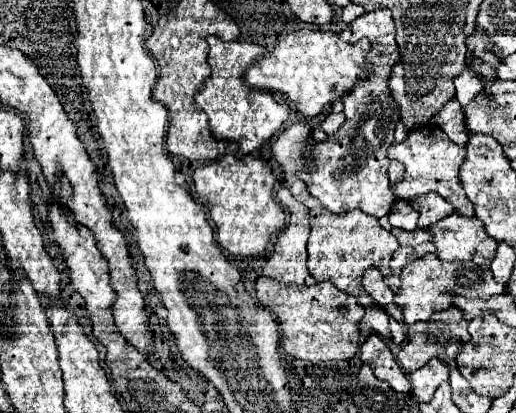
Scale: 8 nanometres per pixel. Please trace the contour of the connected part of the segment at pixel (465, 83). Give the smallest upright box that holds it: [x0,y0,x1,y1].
[452,65,484,107]

